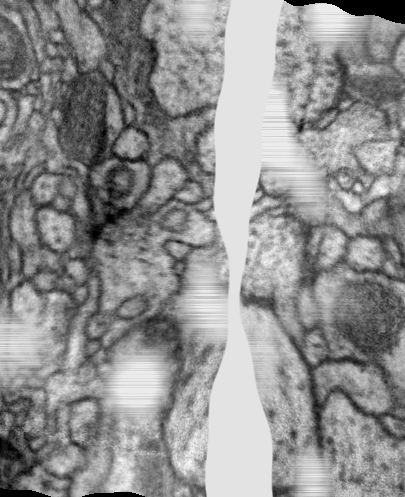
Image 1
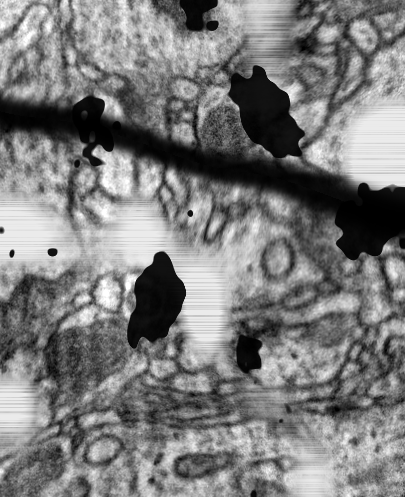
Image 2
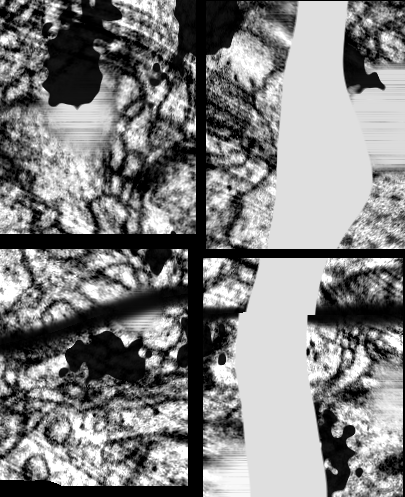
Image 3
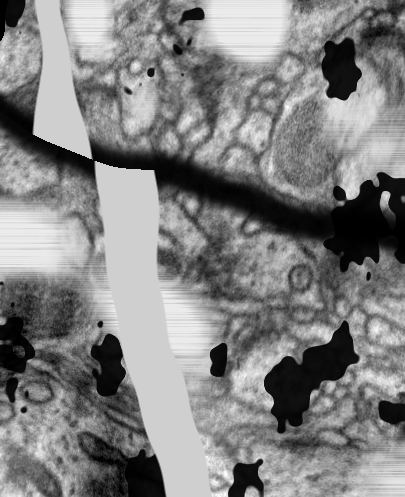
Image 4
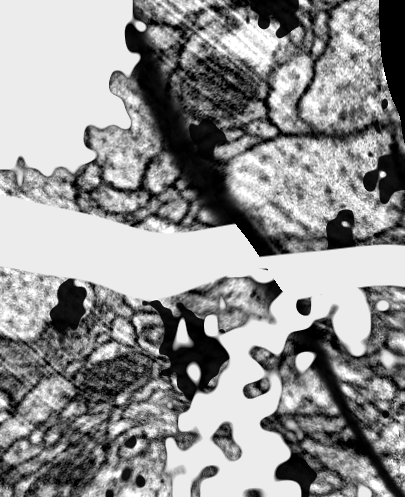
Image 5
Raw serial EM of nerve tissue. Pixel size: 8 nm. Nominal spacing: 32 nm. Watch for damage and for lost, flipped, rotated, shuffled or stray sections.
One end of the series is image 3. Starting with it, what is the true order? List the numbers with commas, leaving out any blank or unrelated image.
3, 4, 2, 1, 5

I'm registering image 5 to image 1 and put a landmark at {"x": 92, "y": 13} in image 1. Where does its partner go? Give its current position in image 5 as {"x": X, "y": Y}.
{"x": 14, "y": 402}

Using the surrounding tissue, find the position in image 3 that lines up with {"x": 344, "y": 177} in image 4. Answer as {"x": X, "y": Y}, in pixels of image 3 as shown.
{"x": 266, "y": 107}

